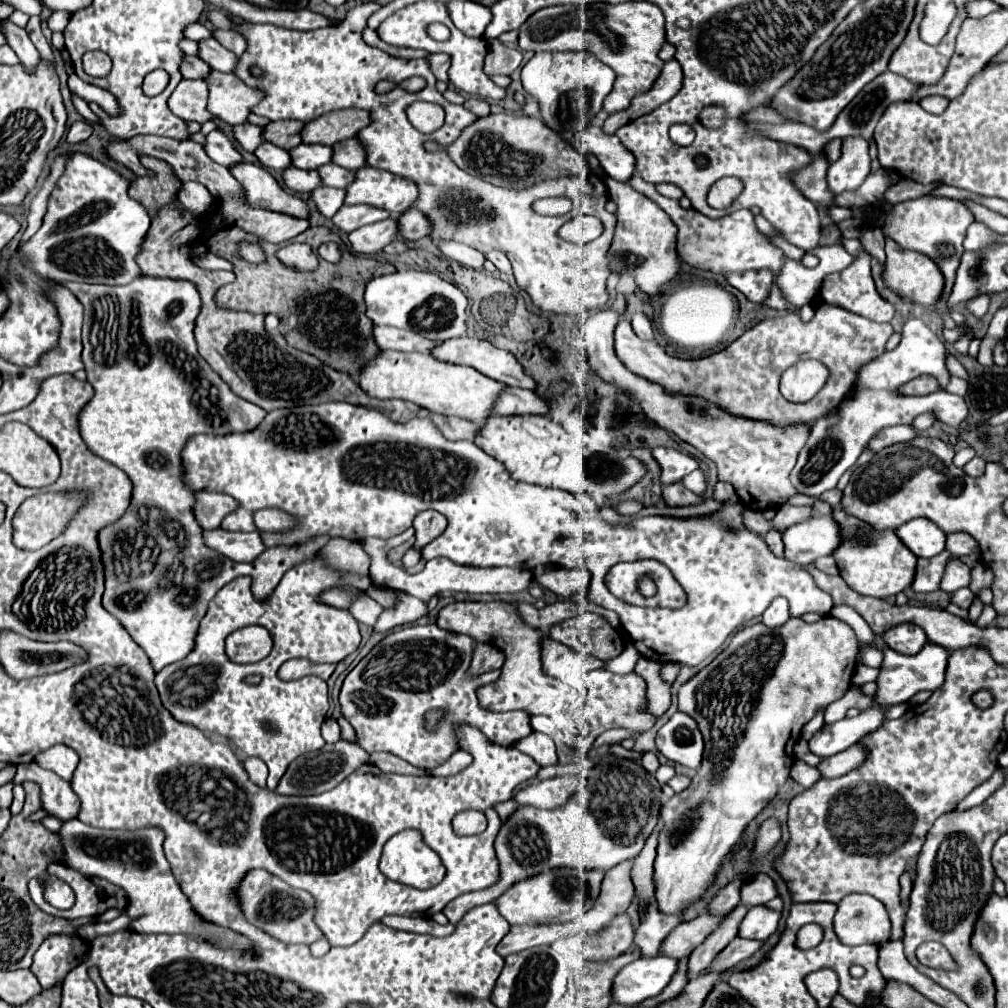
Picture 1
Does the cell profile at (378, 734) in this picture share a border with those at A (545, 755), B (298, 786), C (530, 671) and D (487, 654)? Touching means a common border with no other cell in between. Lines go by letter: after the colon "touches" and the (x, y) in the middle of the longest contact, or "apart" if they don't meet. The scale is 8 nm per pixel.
A: touches (524, 737)
B: touches (363, 748)
C: touches (491, 709)
D: touches (469, 665)

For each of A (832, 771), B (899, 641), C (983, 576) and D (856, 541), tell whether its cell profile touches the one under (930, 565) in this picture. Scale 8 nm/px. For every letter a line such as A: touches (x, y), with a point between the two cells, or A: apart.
A: apart
B: apart
C: apart
D: touches (914, 573)

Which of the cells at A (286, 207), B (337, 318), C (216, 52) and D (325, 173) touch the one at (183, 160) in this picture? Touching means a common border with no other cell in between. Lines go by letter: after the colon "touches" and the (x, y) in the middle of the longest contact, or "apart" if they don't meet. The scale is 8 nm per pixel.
A: touches (257, 207)
B: touches (254, 234)
C: apart
D: apart

